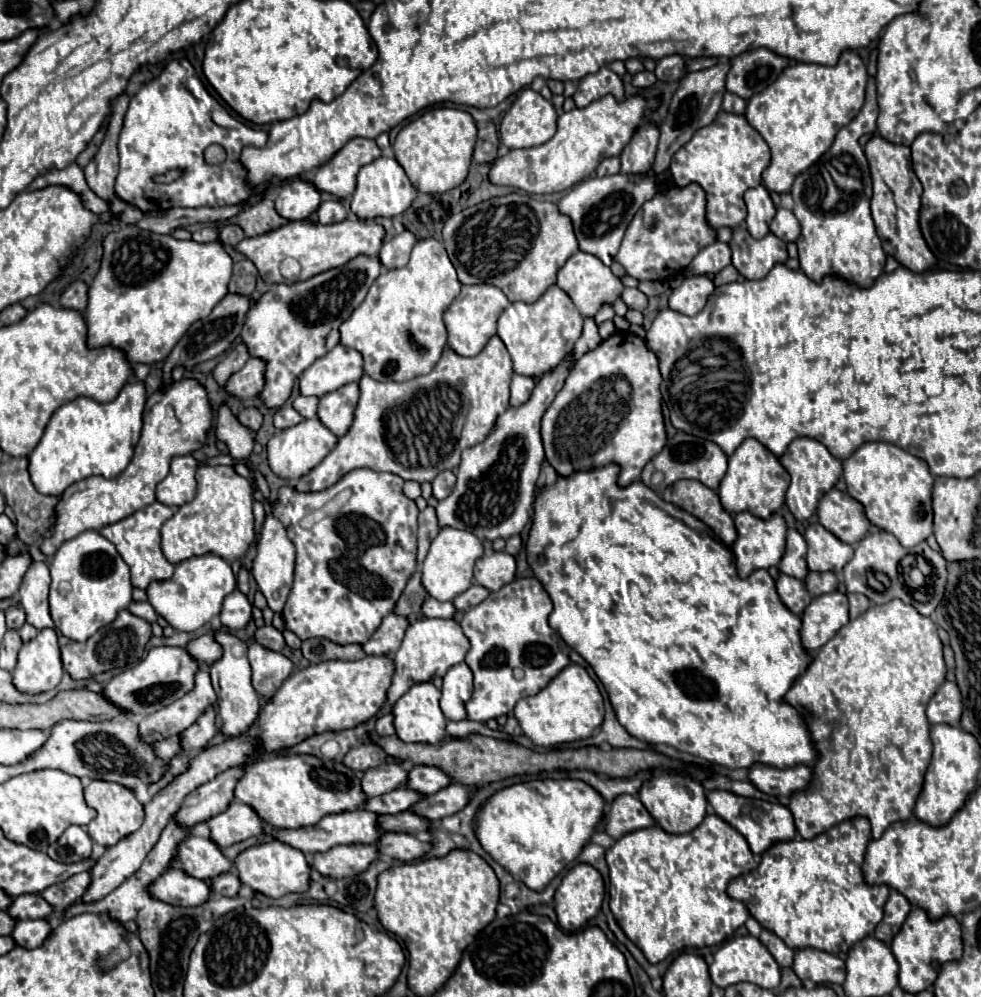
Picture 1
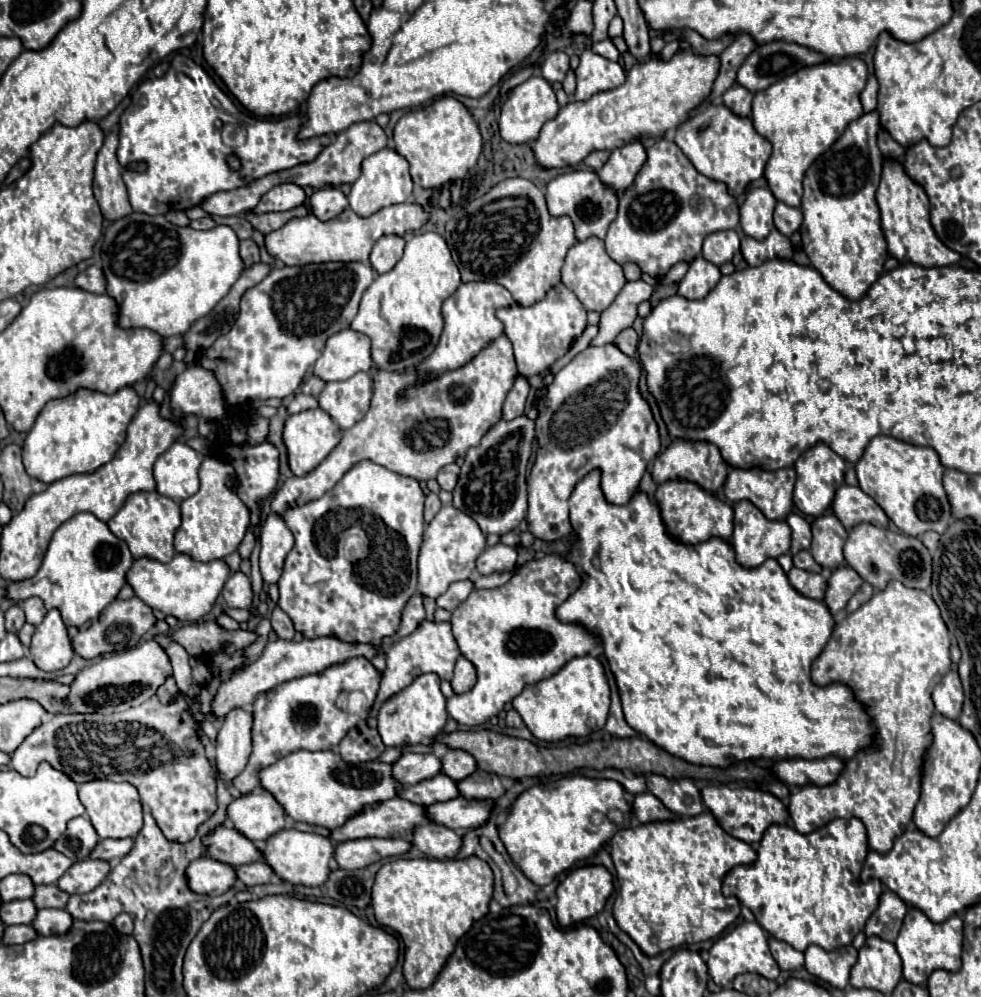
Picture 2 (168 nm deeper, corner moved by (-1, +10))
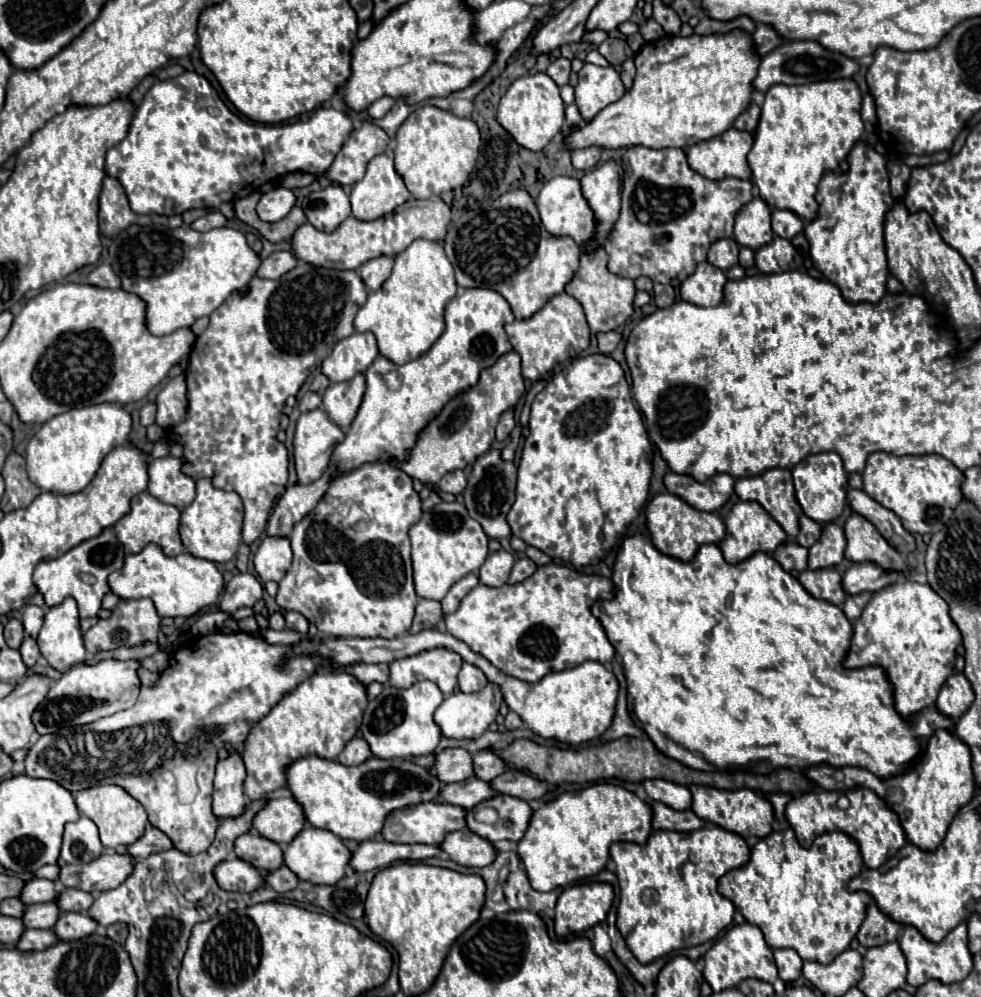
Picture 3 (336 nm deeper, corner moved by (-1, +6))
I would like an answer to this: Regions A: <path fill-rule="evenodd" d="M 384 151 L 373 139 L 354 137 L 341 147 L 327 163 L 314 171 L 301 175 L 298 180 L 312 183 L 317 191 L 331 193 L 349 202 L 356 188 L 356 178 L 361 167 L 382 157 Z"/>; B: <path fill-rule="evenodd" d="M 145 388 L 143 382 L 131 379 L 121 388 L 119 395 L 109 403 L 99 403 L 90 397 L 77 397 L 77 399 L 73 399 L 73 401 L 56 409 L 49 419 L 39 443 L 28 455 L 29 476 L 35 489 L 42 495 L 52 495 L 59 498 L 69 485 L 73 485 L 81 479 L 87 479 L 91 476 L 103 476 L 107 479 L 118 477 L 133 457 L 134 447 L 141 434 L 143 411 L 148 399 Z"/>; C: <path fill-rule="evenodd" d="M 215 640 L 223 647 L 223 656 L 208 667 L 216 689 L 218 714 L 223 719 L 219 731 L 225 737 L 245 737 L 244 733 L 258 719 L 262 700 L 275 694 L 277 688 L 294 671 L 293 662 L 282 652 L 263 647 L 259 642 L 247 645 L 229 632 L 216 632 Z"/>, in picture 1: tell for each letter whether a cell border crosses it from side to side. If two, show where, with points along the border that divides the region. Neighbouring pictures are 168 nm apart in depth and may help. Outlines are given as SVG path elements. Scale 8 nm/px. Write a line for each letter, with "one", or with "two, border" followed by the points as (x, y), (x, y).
A: one
B: one
C: two, border (248, 645), (247, 660), (251, 667), (251, 683), (262, 699)

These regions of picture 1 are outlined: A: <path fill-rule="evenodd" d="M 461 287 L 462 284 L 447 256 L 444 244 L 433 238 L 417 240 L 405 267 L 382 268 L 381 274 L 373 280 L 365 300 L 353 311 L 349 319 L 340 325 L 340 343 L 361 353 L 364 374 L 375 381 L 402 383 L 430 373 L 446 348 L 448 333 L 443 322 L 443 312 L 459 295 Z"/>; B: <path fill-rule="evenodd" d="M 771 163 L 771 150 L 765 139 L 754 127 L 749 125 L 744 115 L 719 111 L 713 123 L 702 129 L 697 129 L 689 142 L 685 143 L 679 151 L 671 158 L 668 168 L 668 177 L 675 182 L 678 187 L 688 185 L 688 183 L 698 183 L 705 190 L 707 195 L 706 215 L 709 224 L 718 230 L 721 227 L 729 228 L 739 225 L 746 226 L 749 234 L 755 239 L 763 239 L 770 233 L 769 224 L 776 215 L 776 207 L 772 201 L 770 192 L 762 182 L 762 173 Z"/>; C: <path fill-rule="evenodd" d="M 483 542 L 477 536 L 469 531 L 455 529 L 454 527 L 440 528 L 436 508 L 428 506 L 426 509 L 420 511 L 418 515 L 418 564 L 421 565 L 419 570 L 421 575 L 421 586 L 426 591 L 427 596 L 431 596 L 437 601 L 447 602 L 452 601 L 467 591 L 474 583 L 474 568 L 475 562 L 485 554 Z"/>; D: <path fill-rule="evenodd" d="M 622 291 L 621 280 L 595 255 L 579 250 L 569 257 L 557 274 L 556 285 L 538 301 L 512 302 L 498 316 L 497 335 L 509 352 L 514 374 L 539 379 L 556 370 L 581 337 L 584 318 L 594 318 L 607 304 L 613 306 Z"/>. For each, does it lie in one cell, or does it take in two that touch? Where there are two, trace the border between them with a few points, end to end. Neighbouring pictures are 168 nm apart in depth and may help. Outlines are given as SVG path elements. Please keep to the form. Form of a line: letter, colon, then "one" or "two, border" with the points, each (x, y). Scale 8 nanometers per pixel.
A: one
B: two, border (762, 185), (758, 184), (749, 188), (743, 194), (746, 211), (743, 224)
C: two, border (440, 528), (430, 541), (421, 564)
D: two, border (556, 283), (570, 300), (584, 317)

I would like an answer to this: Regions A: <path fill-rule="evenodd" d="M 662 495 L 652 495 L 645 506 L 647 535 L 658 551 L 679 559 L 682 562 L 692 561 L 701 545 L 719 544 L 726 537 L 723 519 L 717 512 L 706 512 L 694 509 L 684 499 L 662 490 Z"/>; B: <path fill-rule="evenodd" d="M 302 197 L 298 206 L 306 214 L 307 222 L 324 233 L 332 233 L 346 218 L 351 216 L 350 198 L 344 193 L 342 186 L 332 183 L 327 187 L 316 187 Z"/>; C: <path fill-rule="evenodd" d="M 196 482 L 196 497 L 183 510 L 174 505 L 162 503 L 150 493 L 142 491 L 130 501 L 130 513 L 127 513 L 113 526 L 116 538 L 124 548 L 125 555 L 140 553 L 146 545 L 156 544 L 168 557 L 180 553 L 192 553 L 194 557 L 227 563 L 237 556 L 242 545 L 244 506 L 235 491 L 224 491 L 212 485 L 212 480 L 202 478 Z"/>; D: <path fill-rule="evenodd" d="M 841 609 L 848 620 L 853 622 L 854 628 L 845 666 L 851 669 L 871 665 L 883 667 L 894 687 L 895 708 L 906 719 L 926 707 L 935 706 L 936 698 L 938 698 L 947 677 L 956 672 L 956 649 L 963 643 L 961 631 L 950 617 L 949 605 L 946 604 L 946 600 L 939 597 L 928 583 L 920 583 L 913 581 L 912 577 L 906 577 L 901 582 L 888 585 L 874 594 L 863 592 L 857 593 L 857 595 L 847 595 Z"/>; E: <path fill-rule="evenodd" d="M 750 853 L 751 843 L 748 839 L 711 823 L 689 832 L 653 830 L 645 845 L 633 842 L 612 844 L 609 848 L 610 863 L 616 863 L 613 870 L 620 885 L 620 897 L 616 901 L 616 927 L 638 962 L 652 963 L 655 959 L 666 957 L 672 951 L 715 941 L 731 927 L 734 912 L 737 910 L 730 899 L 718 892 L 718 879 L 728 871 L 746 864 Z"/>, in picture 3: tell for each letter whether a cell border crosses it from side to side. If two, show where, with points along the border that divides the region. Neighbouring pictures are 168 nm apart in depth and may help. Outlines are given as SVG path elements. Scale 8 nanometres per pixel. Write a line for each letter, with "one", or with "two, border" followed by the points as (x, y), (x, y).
A: one
B: one
C: two, border (181, 510), (178, 532), (187, 551)
D: two, border (873, 594), (861, 610), (859, 616), (852, 621)
E: one

